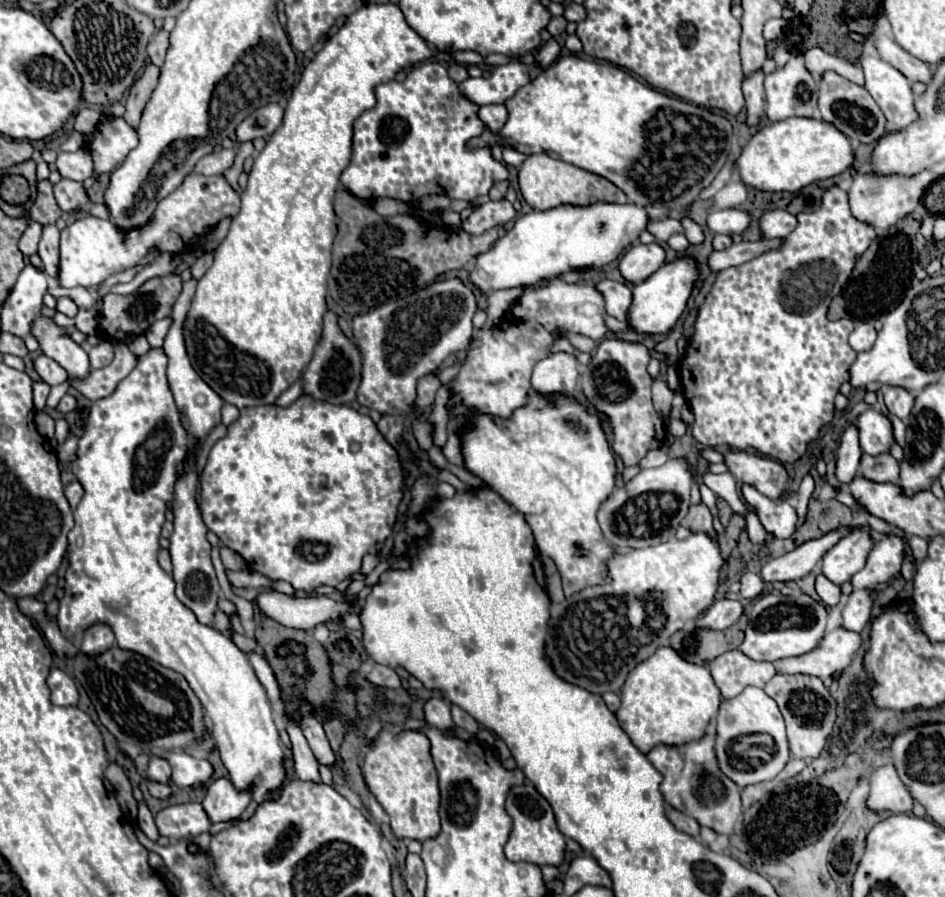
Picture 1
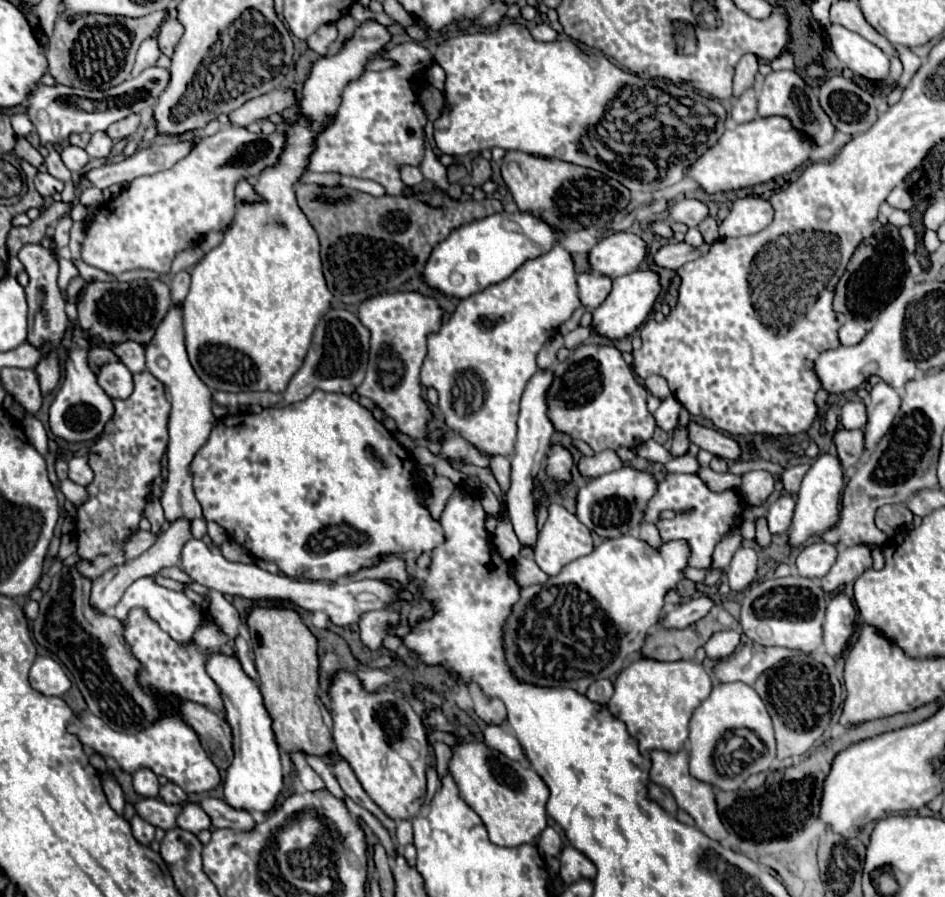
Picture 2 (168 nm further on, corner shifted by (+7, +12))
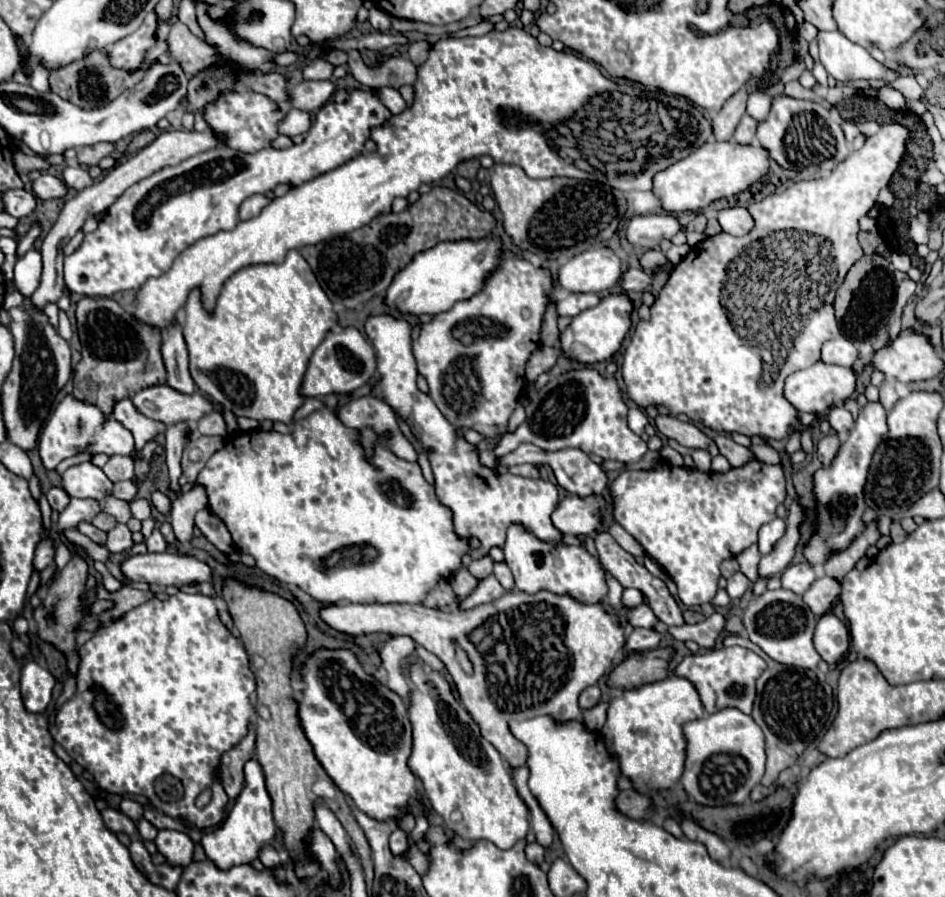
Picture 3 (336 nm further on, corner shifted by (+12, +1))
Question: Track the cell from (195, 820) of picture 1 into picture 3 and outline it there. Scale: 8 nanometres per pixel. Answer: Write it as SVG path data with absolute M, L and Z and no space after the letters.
M106 807L106 809L102 809L100 811L100 815L102 815L102 821L104 821L104 825L112 831L112 833L126 833L126 835L138 835L138 829L136 829L136 823L132 821L132 819L128 819L126 815L122 815L120 811L116 811L116 809L110 809L110 807Z

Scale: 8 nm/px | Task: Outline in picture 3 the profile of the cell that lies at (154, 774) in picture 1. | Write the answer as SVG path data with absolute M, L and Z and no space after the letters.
M124 799L124 801L120 803L120 811L122 811L124 815L128 815L134 823L138 823L140 817L142 817L142 805L136 803L136 801L130 801L130 799Z

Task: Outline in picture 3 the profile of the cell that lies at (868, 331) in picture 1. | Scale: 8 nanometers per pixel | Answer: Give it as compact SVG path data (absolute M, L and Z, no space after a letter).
M836 337L836 339L830 339L822 345L822 357L820 361L822 363L828 363L828 365L842 365L842 367L852 367L852 363L856 361L858 353L852 345L852 341L848 341L846 337Z

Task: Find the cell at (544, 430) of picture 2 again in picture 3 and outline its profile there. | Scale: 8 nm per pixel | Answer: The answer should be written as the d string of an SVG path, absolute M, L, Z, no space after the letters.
M510 527L508 539L504 543L504 555L506 565L510 567L516 589L524 593L538 593L538 591L550 591L556 595L570 595L580 603L602 603L608 585L606 585L606 571L602 563L586 549L584 543L580 545L544 545L536 535L528 533L524 527Z

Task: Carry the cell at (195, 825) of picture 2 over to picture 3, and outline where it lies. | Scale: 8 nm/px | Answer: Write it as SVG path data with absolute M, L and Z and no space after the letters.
M160 831L156 837L156 847L158 851L166 857L168 865L180 865L186 867L192 861L192 851L194 851L194 843L186 833L180 831Z

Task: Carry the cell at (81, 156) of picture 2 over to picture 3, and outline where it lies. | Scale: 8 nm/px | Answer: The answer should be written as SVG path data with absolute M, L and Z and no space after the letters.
M70 165L64 169L64 181L68 187L76 189L76 191L82 191L86 187L90 187L94 183L94 179L90 177L90 173L78 165Z

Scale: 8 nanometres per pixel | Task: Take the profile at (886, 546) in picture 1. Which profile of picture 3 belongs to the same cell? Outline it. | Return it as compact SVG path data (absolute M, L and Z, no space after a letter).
M822 577L810 585L810 589L802 595L802 599L816 617L822 617L832 609L838 595L840 595L840 583L832 577Z

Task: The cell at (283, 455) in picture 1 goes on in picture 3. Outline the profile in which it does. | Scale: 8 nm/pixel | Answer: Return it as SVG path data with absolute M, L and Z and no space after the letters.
M332 393L332 395L324 397L324 409L314 411L312 415L308 415L306 419L296 423L292 435L282 435L276 431L270 431L270 433L252 431L246 435L228 437L222 451L216 451L208 459L206 467L198 475L196 483L206 483L206 491L208 491L208 499L210 499L208 509L212 509L226 523L228 531L232 533L234 545L240 551L250 553L256 559L258 569L276 577L278 581L298 585L302 591L306 591L312 599L316 599L320 603L368 603L368 605L372 605L372 603L416 603L416 605L422 605L428 591L434 589L440 579L450 579L458 571L462 557L470 551L470 539L456 535L450 509L438 501L434 487L422 477L418 463L408 463L408 461L396 457L386 447L374 447L374 463L366 461L362 447L358 447L358 443L360 443L358 431L344 427L340 423L340 419L336 417L338 405L340 405L338 395Z

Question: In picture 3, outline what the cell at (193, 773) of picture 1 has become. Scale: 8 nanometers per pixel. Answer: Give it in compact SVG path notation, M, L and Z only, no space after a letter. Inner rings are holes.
M178 591L176 595L170 595L166 601L158 601L158 599L152 599L148 603L142 603L138 607L134 607L132 611L128 611L124 617L120 617L116 623L108 623L104 625L102 629L94 631L92 639L88 639L80 649L78 649L78 655L80 655L80 665L78 665L78 671L76 671L76 693L70 701L66 701L58 715L56 715L56 727L58 727L58 733L56 733L56 741L66 749L66 753L78 761L88 773L94 775L96 783L108 791L108 793L134 793L134 795L144 795L154 809L162 811L164 815L172 817L172 819L184 819L188 821L190 825L198 827L198 829L208 829L208 827L216 827L222 823L224 815L226 815L226 805L228 805L228 795L218 779L218 775L214 775L214 771L220 767L220 759L226 751L230 751L232 747L236 747L248 733L248 723L250 723L250 717L254 715L254 705L250 703L250 695L254 693L256 689L256 679L254 679L254 673L250 671L250 663L248 663L248 655L242 647L242 643L232 635L232 631L220 621L220 613L218 613L218 607L216 607L216 595L202 595L202 593L182 593ZM96 689L100 689L104 695L108 695L110 703L114 703L118 707L118 711L122 711L122 727L120 729L108 729L96 715L96 709L94 709L94 697L96 697ZM164 773L170 773L174 775L176 779L182 779L182 785L184 785L184 797L182 801L178 803L164 803L158 799L158 795L154 793L154 781L156 777L164 775ZM210 789L212 791L212 799L206 807L196 807L196 797Z

